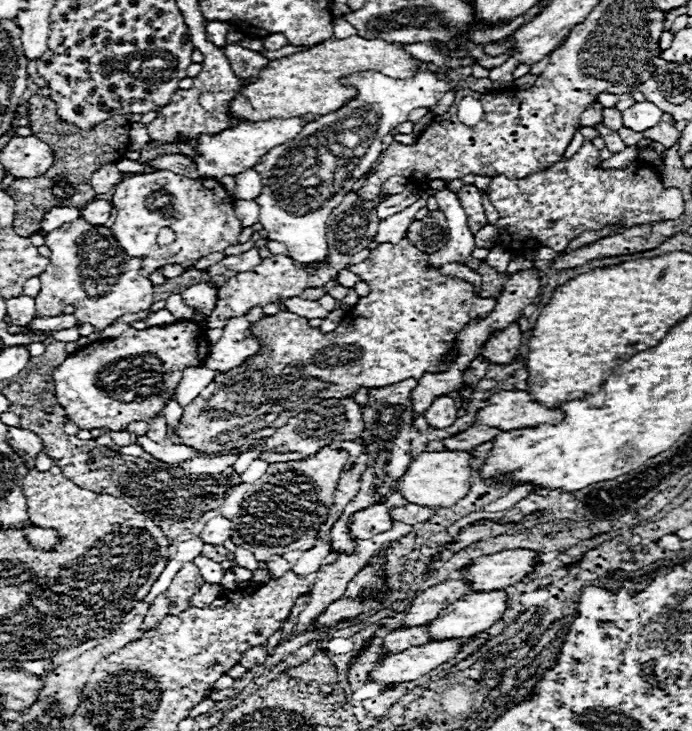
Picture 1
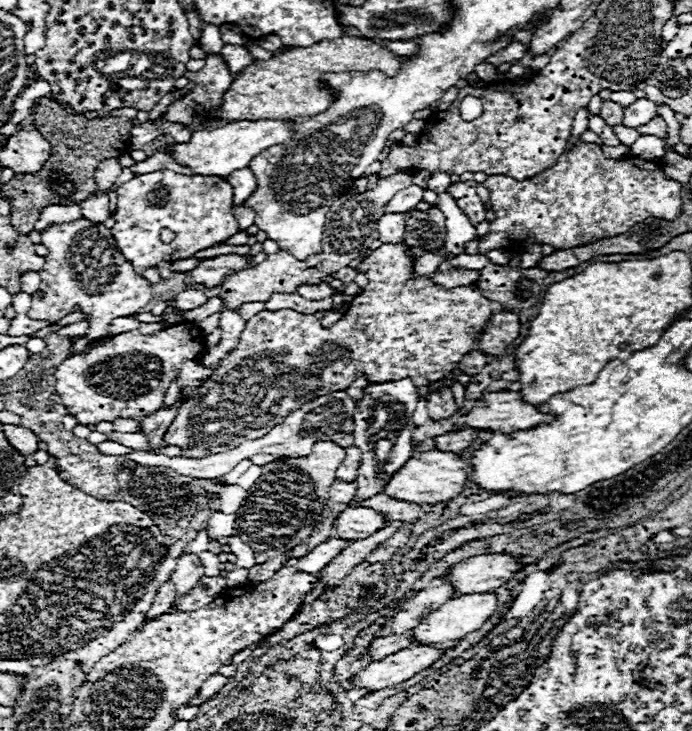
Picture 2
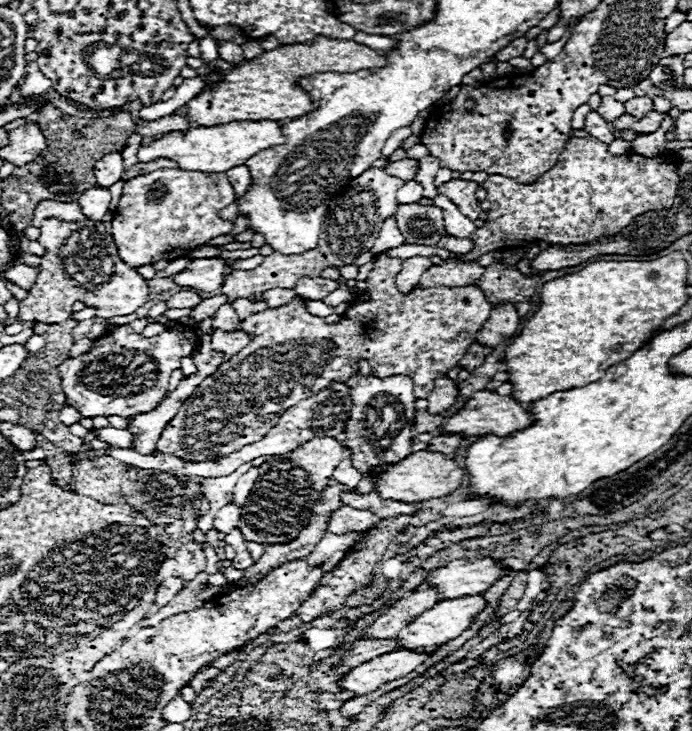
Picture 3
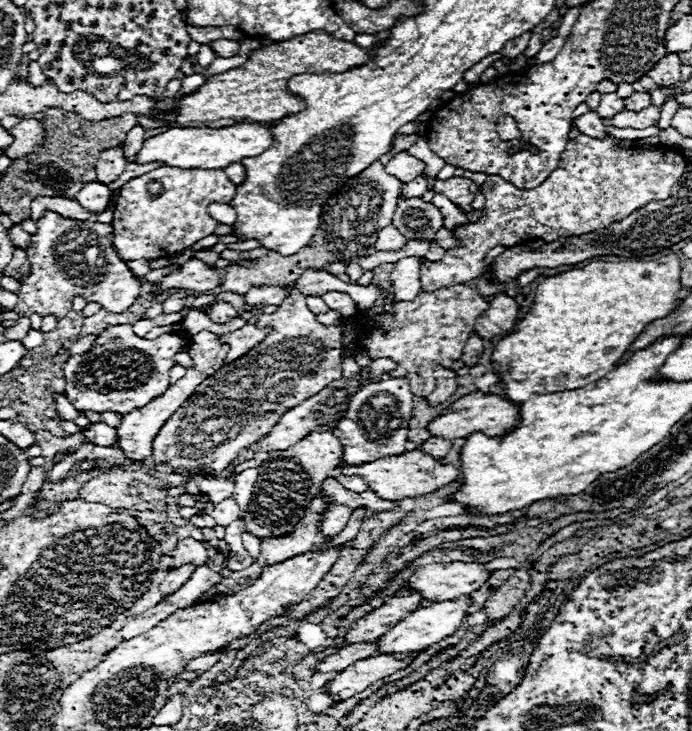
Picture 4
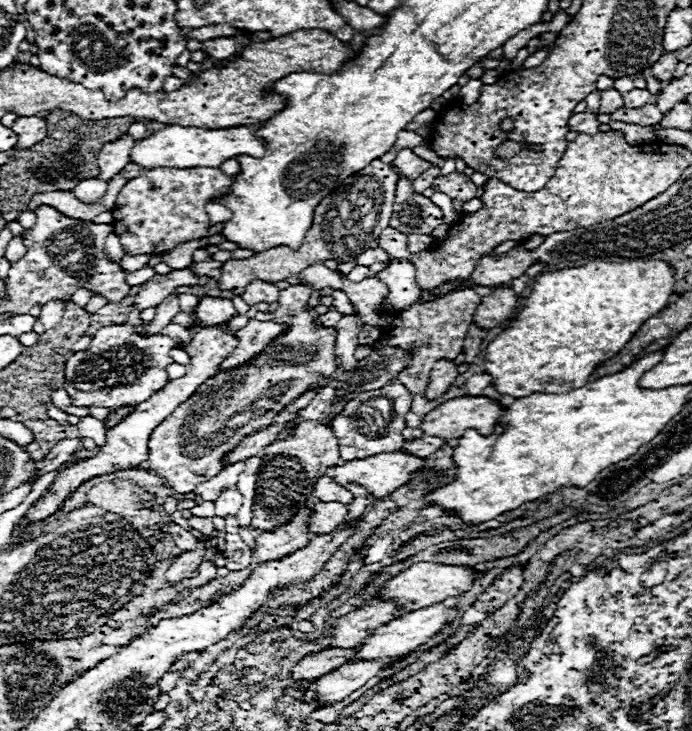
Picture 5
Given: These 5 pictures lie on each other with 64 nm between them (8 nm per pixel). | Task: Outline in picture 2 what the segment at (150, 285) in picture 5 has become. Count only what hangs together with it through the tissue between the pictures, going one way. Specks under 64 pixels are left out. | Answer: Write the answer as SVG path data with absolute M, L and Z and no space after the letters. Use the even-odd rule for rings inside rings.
M218 256L218 258L208 258L208 260L200 260L200 264L192 270L186 272L186 282L188 284L202 284L206 290L216 288L218 284L222 284L226 270L242 270L246 268L246 262L250 258L244 256Z

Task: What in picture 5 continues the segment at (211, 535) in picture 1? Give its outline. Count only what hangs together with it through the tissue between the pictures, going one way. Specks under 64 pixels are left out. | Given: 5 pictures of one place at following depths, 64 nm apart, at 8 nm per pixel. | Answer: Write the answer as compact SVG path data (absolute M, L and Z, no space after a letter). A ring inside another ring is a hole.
M224 488L214 504L216 504L216 514L226 518L228 514L238 512L238 508L242 506L242 494L238 492L238 488Z

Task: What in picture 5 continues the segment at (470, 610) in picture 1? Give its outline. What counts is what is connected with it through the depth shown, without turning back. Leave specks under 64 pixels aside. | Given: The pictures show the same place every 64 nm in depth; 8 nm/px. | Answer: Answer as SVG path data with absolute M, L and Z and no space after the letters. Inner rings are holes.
M434 604L428 608L420 608L420 610L412 610L388 624L382 624L380 628L376 628L376 632L372 636L368 636L356 650L354 658L350 662L360 662L360 660L390 660L390 658L398 658L402 654L408 654L412 650L416 650L420 644L424 644L430 636L434 636L436 632L442 630L444 624L448 624L456 614L456 606L448 608L444 604Z

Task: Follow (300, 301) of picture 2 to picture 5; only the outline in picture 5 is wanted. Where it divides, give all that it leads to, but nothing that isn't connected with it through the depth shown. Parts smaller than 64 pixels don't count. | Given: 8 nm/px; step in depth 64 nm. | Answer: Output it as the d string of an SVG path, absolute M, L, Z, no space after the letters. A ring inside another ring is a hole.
M252 280L252 284L248 284L248 288L240 294L242 300L248 304L248 306L254 306L258 302L276 302L278 300L278 286L274 284L264 284L260 280Z

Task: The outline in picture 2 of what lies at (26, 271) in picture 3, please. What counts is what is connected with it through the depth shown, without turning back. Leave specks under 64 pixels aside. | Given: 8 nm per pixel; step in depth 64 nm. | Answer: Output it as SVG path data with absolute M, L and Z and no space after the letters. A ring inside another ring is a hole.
M28 270L28 272L24 272L24 274L22 274L20 282L22 282L22 292L32 294L32 292L40 286L40 276L38 276L38 272Z

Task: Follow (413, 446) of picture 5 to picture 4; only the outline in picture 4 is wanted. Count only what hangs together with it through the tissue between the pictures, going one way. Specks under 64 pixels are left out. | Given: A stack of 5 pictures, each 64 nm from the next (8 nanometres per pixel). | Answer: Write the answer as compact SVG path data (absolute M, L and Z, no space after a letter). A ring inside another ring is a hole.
M432 436L432 438L424 440L424 442L418 446L418 450L424 452L424 454L428 454L428 456L442 458L442 456L446 456L446 452L450 450L450 446L452 446L450 440L446 440L446 438L438 438L438 436Z

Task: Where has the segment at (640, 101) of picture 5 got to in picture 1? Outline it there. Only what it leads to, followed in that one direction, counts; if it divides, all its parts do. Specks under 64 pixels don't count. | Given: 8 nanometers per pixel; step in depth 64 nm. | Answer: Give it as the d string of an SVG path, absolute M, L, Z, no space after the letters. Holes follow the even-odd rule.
M644 100L644 102L636 102L632 108L624 110L622 118L624 118L626 128L630 128L634 132L642 132L646 128L656 126L662 120L662 114L664 112L656 104Z

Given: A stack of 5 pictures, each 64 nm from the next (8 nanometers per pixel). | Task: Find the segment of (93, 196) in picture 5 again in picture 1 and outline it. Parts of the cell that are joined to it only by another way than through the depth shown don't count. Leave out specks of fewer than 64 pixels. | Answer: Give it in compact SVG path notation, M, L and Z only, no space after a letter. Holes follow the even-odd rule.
M92 200L90 204L86 204L82 208L82 218L88 222L88 224L106 224L108 218L110 218L110 210L112 210L112 204L106 202L106 200Z

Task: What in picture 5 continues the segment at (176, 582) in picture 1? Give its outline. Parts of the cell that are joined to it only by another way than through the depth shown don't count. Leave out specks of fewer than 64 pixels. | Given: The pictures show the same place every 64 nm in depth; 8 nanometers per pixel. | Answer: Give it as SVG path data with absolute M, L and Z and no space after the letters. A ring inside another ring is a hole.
M168 522L166 526L168 526L166 530L172 534L172 538L174 538L174 542L180 550L194 550L196 536L190 530L186 530L186 528L182 528L180 524L174 524L174 522Z

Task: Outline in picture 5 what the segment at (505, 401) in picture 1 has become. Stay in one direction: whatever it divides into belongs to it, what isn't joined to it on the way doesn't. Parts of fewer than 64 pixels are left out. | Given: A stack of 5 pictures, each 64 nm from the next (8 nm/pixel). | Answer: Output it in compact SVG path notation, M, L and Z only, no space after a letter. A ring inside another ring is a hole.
M484 396L452 398L428 412L418 426L424 434L440 436L444 440L460 438L468 428L480 434L492 434L494 424L502 414L502 406Z

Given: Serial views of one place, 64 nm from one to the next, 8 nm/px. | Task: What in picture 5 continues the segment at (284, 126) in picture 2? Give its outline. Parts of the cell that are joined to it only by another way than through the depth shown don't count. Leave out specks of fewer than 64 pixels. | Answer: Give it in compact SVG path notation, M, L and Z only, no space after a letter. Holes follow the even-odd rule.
M166 126L164 130L158 130L150 134L144 140L138 140L136 146L130 152L130 158L134 164L142 168L196 168L196 166L212 166L218 168L222 162L236 158L240 154L248 154L254 158L264 156L266 146L254 136L254 128L250 126L238 126L238 128L220 128L220 130L208 130L208 128L196 128L196 126Z

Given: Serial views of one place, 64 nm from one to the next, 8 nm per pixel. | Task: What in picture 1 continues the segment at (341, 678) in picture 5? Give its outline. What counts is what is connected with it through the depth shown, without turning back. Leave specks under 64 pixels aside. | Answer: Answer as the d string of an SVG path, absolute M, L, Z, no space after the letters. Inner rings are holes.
M438 640L416 648L408 648L398 654L388 654L368 674L368 680L382 686L416 680L434 670L436 666L452 660L460 648L460 640Z

